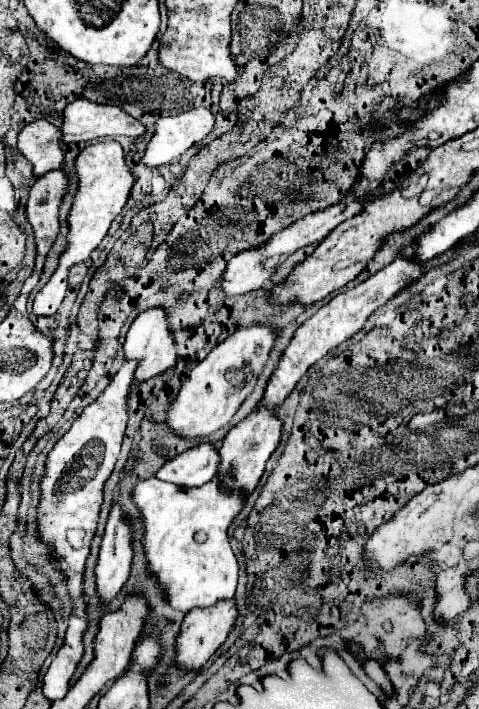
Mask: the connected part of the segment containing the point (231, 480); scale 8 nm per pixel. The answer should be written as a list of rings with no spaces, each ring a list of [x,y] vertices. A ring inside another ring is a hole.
[[[254,409],[244,421],[240,421],[222,441],[222,447],[218,449],[220,455],[220,467],[218,475],[224,479],[224,487],[244,487],[244,491],[252,493],[258,485],[258,479],[264,473],[264,465],[272,451],[280,443],[282,433],[282,421],[276,417],[276,413],[266,409]]]

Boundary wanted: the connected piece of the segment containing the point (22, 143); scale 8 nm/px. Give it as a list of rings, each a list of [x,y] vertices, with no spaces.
[[[46,119],[26,125],[18,135],[18,151],[32,161],[32,175],[40,179],[52,169],[60,169],[64,153],[60,149],[60,129]]]

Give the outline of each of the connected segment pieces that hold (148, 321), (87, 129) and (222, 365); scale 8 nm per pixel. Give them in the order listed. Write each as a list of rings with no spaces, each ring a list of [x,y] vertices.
[[[162,309],[144,311],[142,315],[138,315],[134,319],[134,323],[130,325],[130,329],[126,333],[126,341],[124,341],[124,359],[126,361],[136,361],[136,371],[134,371],[132,387],[140,387],[148,379],[158,377],[166,369],[174,367],[176,345],[174,345],[172,333],[166,327],[166,317],[164,317],[164,311]]]
[[[78,99],[64,109],[62,141],[82,143],[100,137],[140,137],[144,125],[114,105],[98,105]]]
[[[254,325],[238,329],[234,335],[224,339],[224,343],[212,349],[210,355],[190,371],[180,393],[168,405],[168,431],[182,439],[204,439],[226,427],[234,413],[240,409],[242,401],[254,389],[276,335],[278,331],[266,325]]]

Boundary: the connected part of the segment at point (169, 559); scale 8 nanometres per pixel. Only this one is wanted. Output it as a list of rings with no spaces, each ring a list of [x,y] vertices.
[[[150,477],[134,485],[132,501],[144,523],[146,569],[174,611],[188,613],[190,609],[212,607],[220,599],[234,597],[238,561],[228,543],[228,525],[246,503],[242,493],[222,491],[216,477],[192,489]]]

